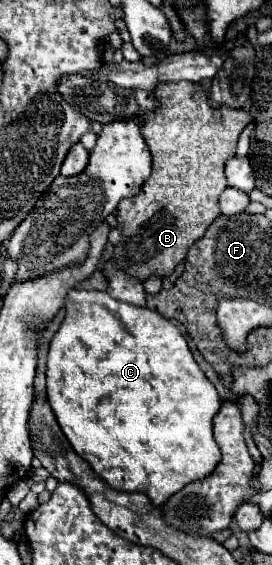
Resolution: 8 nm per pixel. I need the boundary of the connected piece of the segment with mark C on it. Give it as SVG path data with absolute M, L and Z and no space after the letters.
M70 289L66 295L66 317L60 325L60 329L56 331L56 335L50 341L50 351L48 351L48 369L46 369L46 387L48 387L48 403L56 415L56 421L60 425L60 429L64 431L66 439L70 441L70 445L74 447L74 451L86 459L92 469L104 479L108 481L110 487L118 489L118 491L128 491L128 493L146 493L150 497L150 501L158 507L166 501L168 495L180 491L184 485L206 477L212 473L212 469L218 465L220 461L220 449L212 437L212 419L220 409L220 397L214 389L214 385L208 381L208 377L202 373L202 369L198 367L198 363L194 361L188 343L184 339L184 335L180 333L180 329L160 317L160 313L148 309L148 307L136 307L130 303L122 303L116 301L114 297L110 297L106 291L86 291L86 289Z

